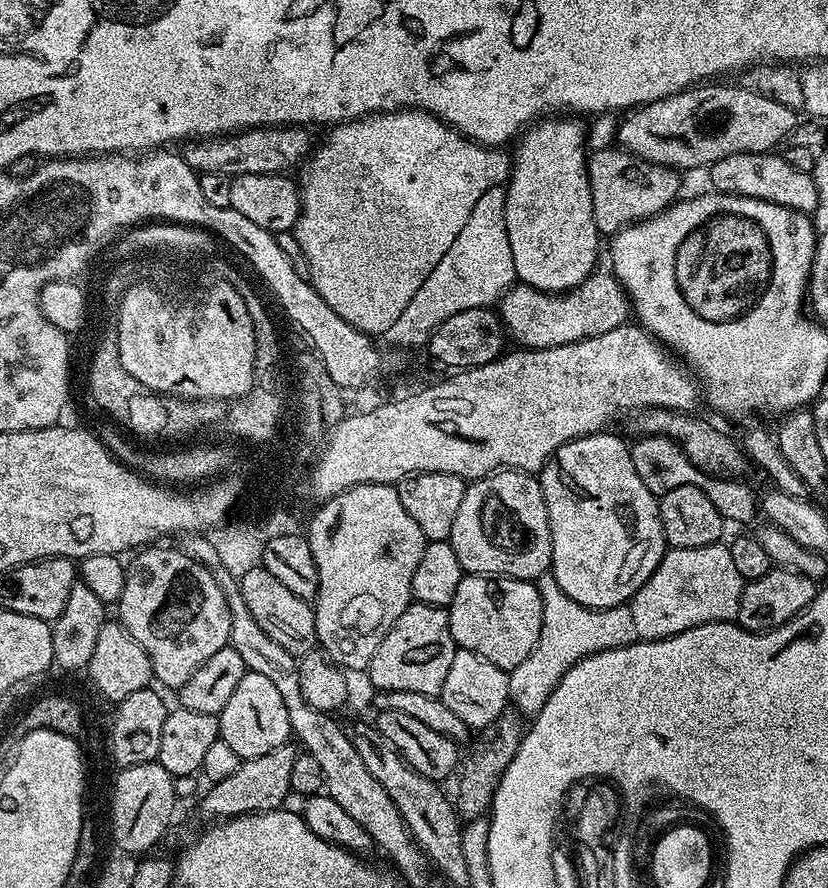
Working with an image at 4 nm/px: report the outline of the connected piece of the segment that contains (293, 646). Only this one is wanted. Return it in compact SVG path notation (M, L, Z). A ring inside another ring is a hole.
M264 567L256 568L239 577L238 591L245 599L254 621L258 622L262 630L290 654L299 658L317 647L316 614L313 605L307 600L298 598L298 594L294 594L290 586L278 582L278 578L270 574L270 570Z

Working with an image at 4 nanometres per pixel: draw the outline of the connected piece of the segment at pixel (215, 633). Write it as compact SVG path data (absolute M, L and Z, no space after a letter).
M144 546L135 553L136 556L132 560L132 565L129 563L125 574L125 588L118 601L120 608L119 623L123 624L125 630L128 631L134 638L134 642L138 642L142 646L142 650L146 650L146 654L152 663L152 674L157 681L161 680L166 687L172 690L178 690L190 678L190 674L194 674L194 670L198 670L198 666L202 666L202 662L206 662L206 658L214 658L214 654L218 654L218 650L229 647L231 638L231 614L228 609L227 595L225 590L220 589L218 581L212 577L212 572L207 568L207 563L201 562L195 556L190 556L184 550L179 548L148 548L152 546Z

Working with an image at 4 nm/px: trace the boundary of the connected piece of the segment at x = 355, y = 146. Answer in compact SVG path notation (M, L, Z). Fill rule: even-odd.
M385 110L383 112L378 112L375 114L369 114L367 116L361 116L358 120L349 120L345 123L335 125L331 129L332 132L328 136L328 141L325 142L324 148L317 147L315 149L314 155L303 165L304 177L298 180L298 185L300 189L300 216L297 218L297 222L294 227L294 233L298 240L299 246L302 246L302 253L306 256L306 262L309 263L309 274L311 276L310 283L313 288L315 288L316 293L321 296L326 302L326 306L330 306L330 310L334 310L334 314L338 314L343 320L347 322L350 326L354 326L359 330L359 332L366 332L369 334L383 334L386 330L390 329L390 326L394 322L398 321L399 315L402 314L402 310L406 309L409 305L411 299L414 298L414 294L418 292L418 288L422 286L423 282L426 281L427 276L432 270L438 266L438 262L441 262L442 256L450 250L451 244L456 238L458 238L459 231L466 226L467 219L470 218L471 211L474 210L475 203L478 202L478 198L482 196L485 192L490 190L491 187L496 185L503 185L505 181L509 179L510 176L510 160L506 155L503 156L503 151L493 150L491 147L477 144L475 140L468 139L467 136L463 136L461 132L456 131L451 124L445 124L443 120L439 120L437 116L432 115L430 112L421 112L419 110Z

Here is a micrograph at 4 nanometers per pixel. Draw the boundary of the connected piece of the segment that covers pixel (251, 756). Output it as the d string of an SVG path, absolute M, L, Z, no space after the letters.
M245 671L242 682L238 682L230 702L220 712L219 739L227 742L238 754L241 761L257 760L262 754L270 754L278 746L289 743L292 736L290 718L286 714L286 705L278 694L278 689L262 674Z

